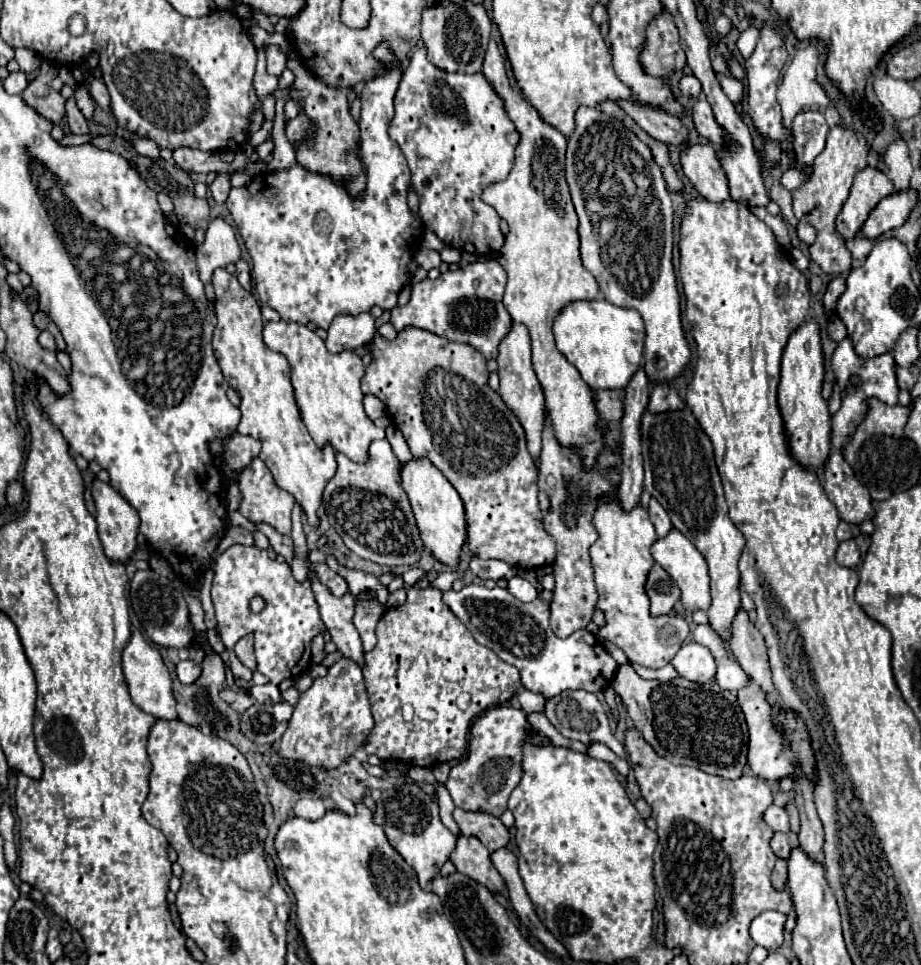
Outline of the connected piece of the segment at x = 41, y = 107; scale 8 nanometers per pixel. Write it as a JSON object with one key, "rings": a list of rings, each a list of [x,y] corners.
{"rings":[[[45,60],[39,68],[39,74],[23,90],[23,100],[37,110],[45,120],[59,124],[65,118],[65,98],[51,88],[51,80],[57,76],[57,70]]]}

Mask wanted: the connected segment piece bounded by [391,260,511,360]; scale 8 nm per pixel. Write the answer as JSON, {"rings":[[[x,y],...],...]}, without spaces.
{"rings":[[[495,262],[463,264],[455,272],[445,272],[437,280],[423,280],[413,284],[411,298],[405,306],[391,310],[391,324],[397,332],[413,326],[445,336],[455,342],[467,342],[477,348],[487,360],[497,356],[497,344],[505,332],[509,332],[511,316],[503,308],[505,270]]]}

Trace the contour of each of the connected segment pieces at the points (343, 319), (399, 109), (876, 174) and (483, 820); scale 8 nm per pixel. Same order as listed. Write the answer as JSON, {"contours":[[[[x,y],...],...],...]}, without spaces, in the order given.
{"contours":[[[[371,314],[337,316],[337,320],[333,320],[333,324],[327,330],[325,344],[331,354],[339,354],[345,350],[357,350],[369,346],[375,334],[377,326]]],[[[425,46],[413,50],[411,60],[395,94],[395,116],[389,126],[389,136],[399,144],[411,170],[411,186],[419,196],[419,214],[423,226],[435,232],[445,244],[469,254],[495,254],[505,242],[499,230],[497,212],[481,202],[481,192],[499,180],[505,180],[513,168],[513,152],[517,146],[517,130],[505,116],[501,98],[481,72],[445,72],[427,60]]],[[[865,168],[861,170],[851,186],[851,194],[847,202],[843,204],[835,230],[843,240],[851,240],[859,234],[861,224],[867,220],[869,212],[877,206],[877,202],[893,192],[893,184],[889,178],[877,170],[877,168]]],[[[455,808],[453,818],[455,818],[455,822],[459,824],[459,828],[461,828],[461,832],[465,836],[479,838],[479,842],[489,852],[495,852],[499,848],[505,848],[507,842],[509,842],[509,830],[493,814],[465,812],[461,808]]]]}

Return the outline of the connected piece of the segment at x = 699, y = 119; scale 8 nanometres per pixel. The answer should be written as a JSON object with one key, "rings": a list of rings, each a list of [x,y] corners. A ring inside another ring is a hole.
{"rings":[[[701,96],[695,106],[693,106],[693,124],[699,132],[699,136],[707,136],[707,140],[713,144],[713,146],[719,146],[723,144],[723,138],[725,138],[725,130],[715,122],[713,118],[713,112],[709,108],[709,102]]]}

